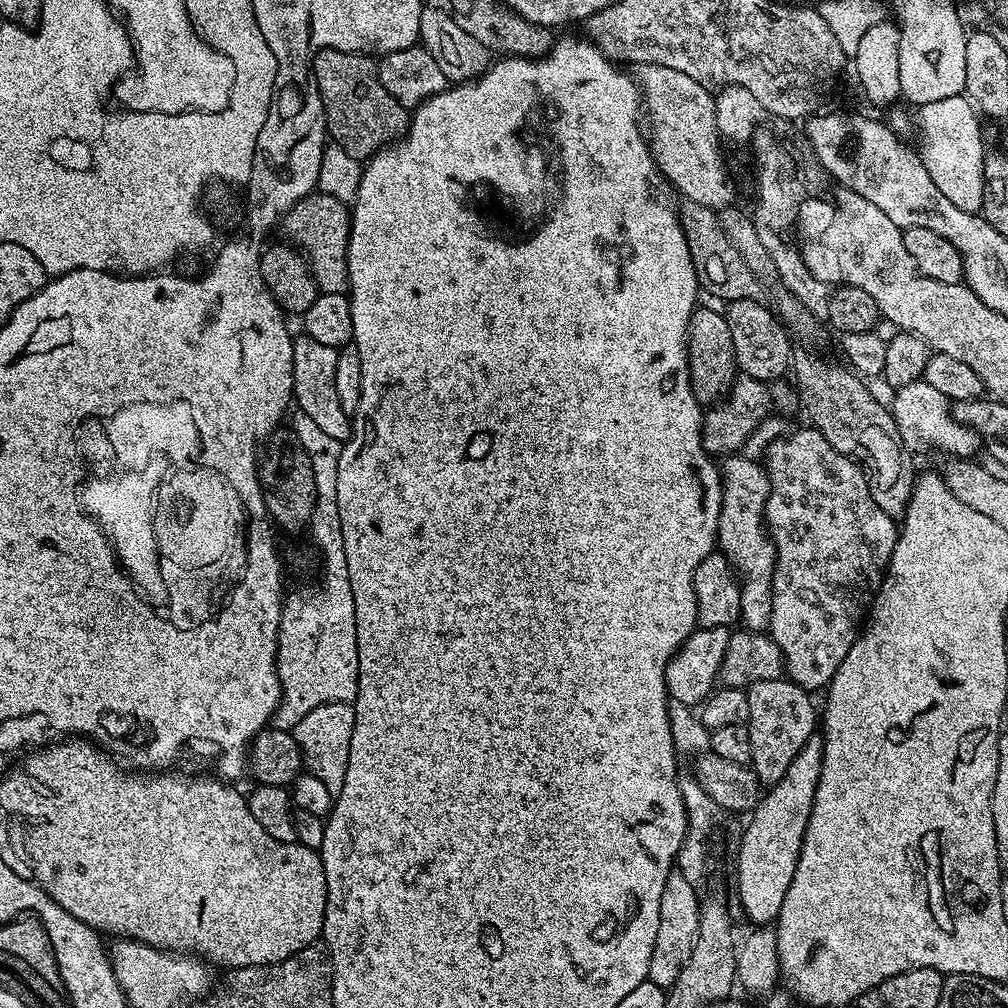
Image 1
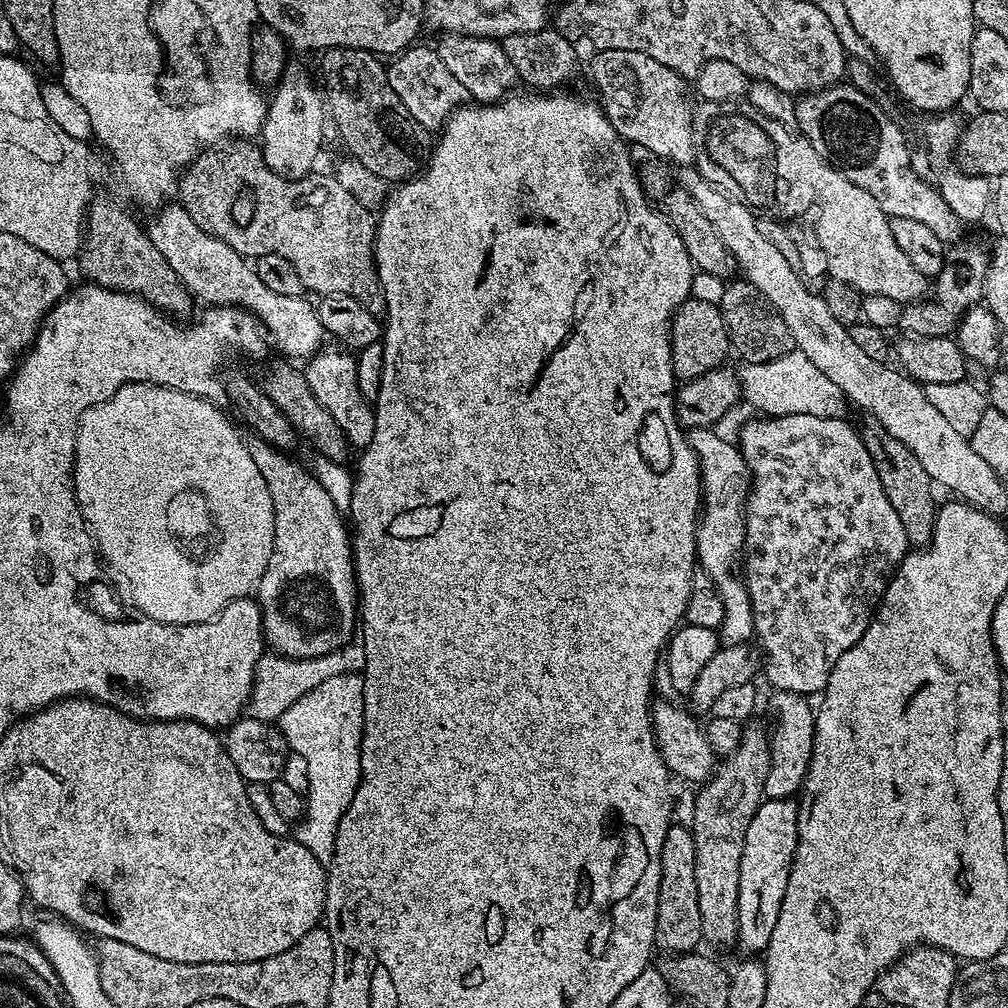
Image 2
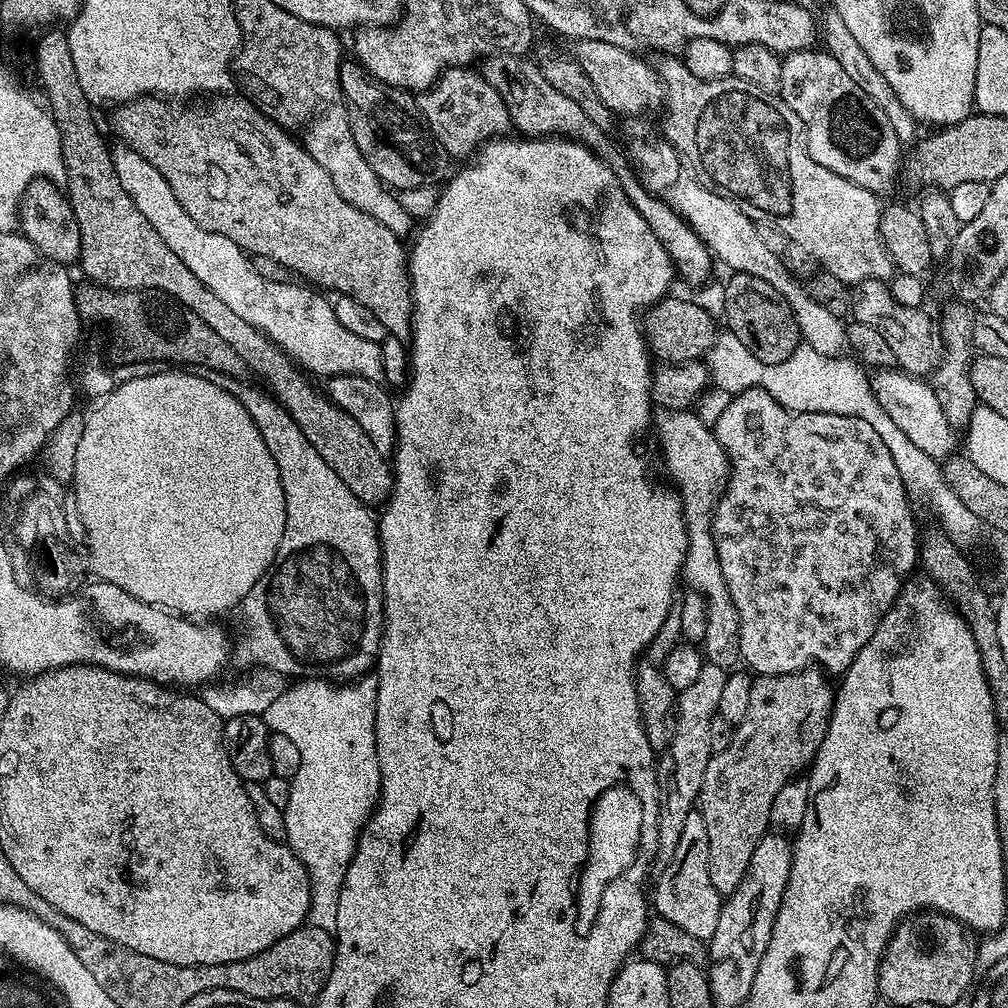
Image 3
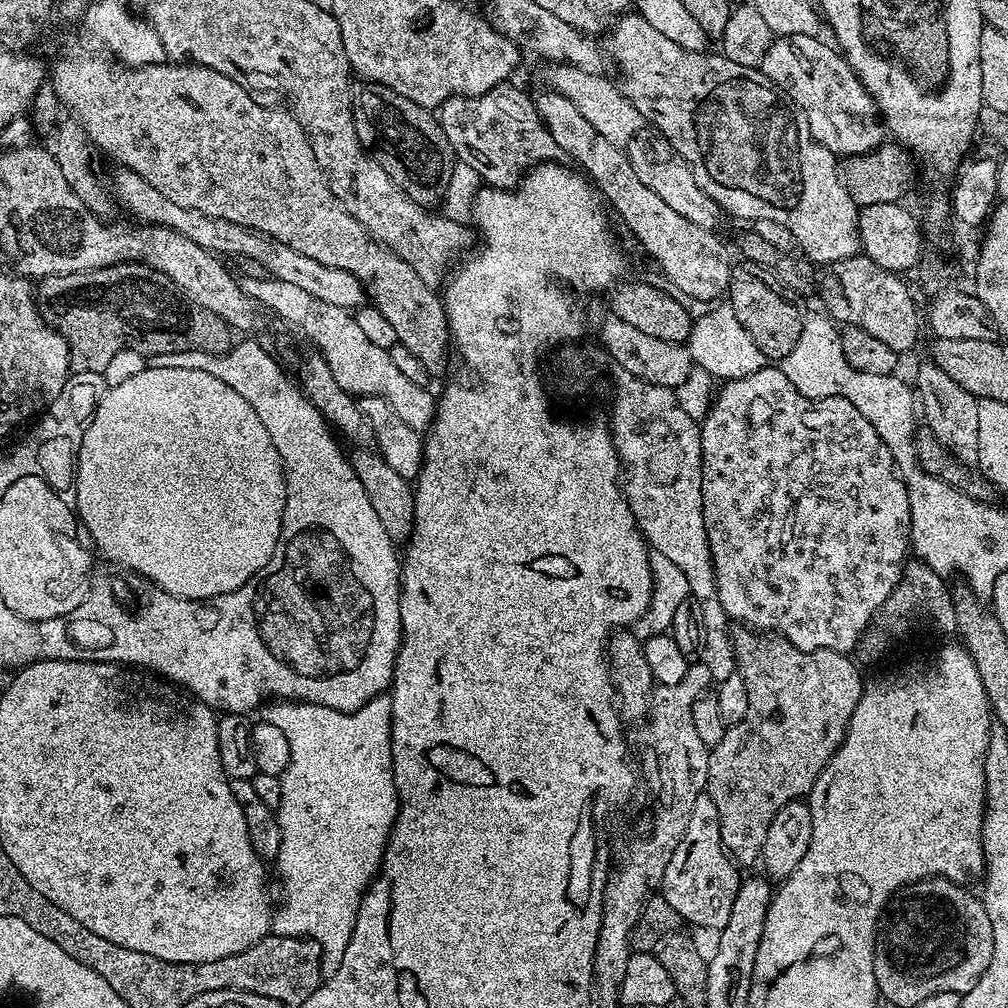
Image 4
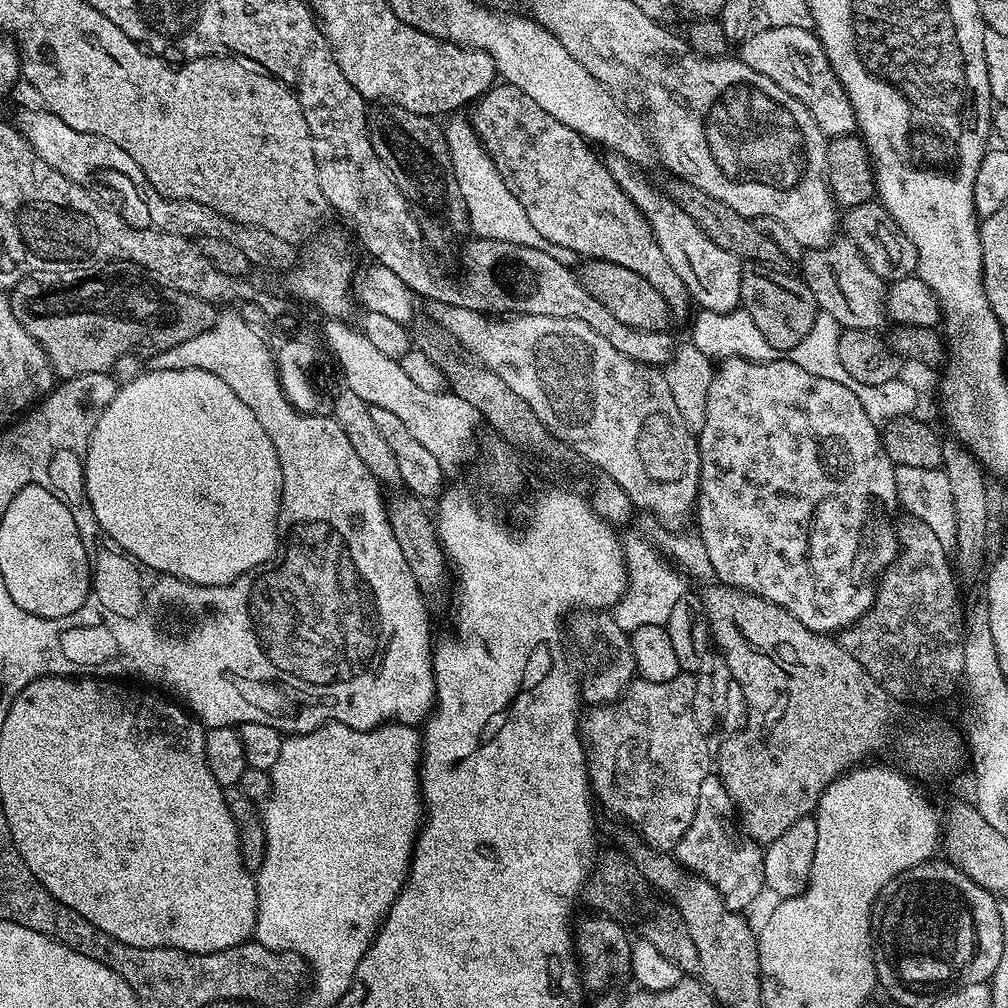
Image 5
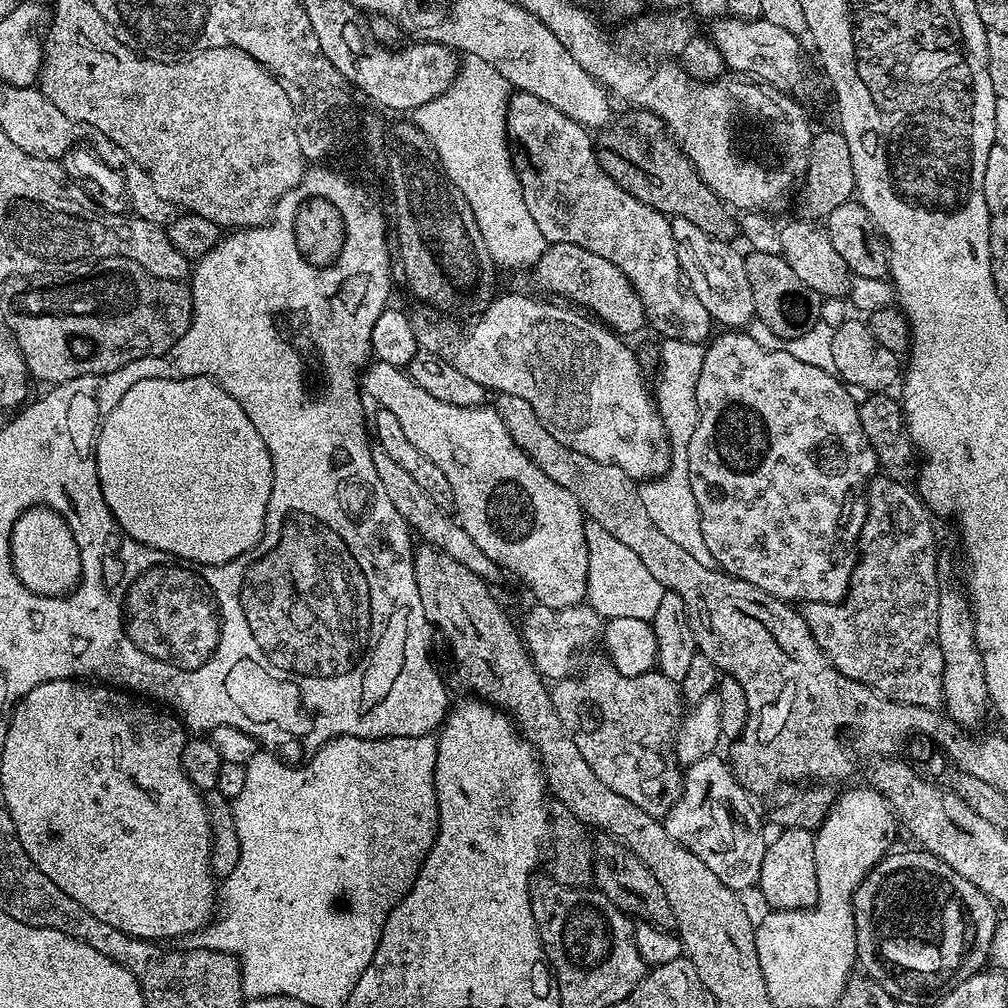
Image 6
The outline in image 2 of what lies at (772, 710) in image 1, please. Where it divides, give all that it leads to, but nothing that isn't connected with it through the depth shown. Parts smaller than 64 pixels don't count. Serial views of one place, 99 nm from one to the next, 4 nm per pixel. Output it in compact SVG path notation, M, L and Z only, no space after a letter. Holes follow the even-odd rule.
M776 690L771 694L773 695L772 714L777 724L776 729L770 732L772 761L764 779L764 795L769 800L783 800L795 797L803 789L804 780L808 776L808 767L812 761L812 743L814 743L814 734L816 733L816 714L813 705L808 705L804 701L807 699L799 692L781 692Z

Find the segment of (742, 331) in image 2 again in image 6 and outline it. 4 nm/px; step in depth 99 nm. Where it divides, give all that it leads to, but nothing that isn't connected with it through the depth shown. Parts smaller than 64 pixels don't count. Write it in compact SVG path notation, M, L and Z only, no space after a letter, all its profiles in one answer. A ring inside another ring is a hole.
M749 251L744 258L746 278L750 278L750 294L754 298L755 319L761 320L780 342L787 342L790 338L798 338L806 334L816 324L821 323L820 304L822 298L790 266L781 255L766 254Z

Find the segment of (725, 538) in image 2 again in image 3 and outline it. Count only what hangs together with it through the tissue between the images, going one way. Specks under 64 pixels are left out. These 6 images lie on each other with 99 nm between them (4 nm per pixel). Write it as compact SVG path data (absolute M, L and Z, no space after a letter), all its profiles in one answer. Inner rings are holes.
M665 411L665 416L655 421L654 432L655 435L656 432L660 435L660 452L664 455L664 468L673 480L671 483L678 489L684 507L688 549L684 551L682 576L685 581L688 579L687 587L704 595L708 603L708 629L702 642L702 652L707 663L732 670L741 663L740 619L738 610L732 604L730 590L726 590L722 566L718 566L718 550L712 533L712 515L717 502L724 495L724 487L728 485L730 465L728 455L722 450L715 431L709 425L707 428L703 418L695 416L693 412Z

